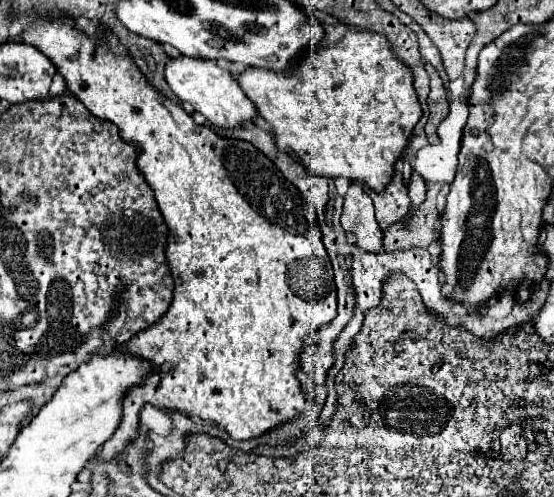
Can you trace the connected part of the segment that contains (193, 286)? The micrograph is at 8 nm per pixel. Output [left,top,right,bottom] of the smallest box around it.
[20,17,336,463]

